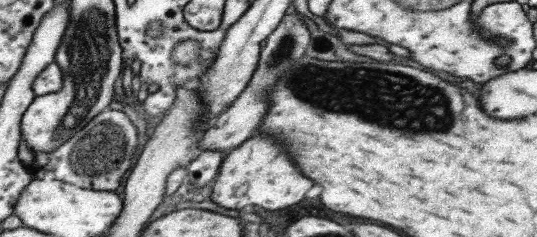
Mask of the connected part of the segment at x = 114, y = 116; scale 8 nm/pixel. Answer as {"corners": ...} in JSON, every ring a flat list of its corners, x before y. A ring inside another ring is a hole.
{"corners":[[105,109,83,124,69,139,50,152,35,152,32,169,46,171,47,178,80,189,102,189,113,192,121,175,131,165,137,147,137,131,133,123,118,110]]}

